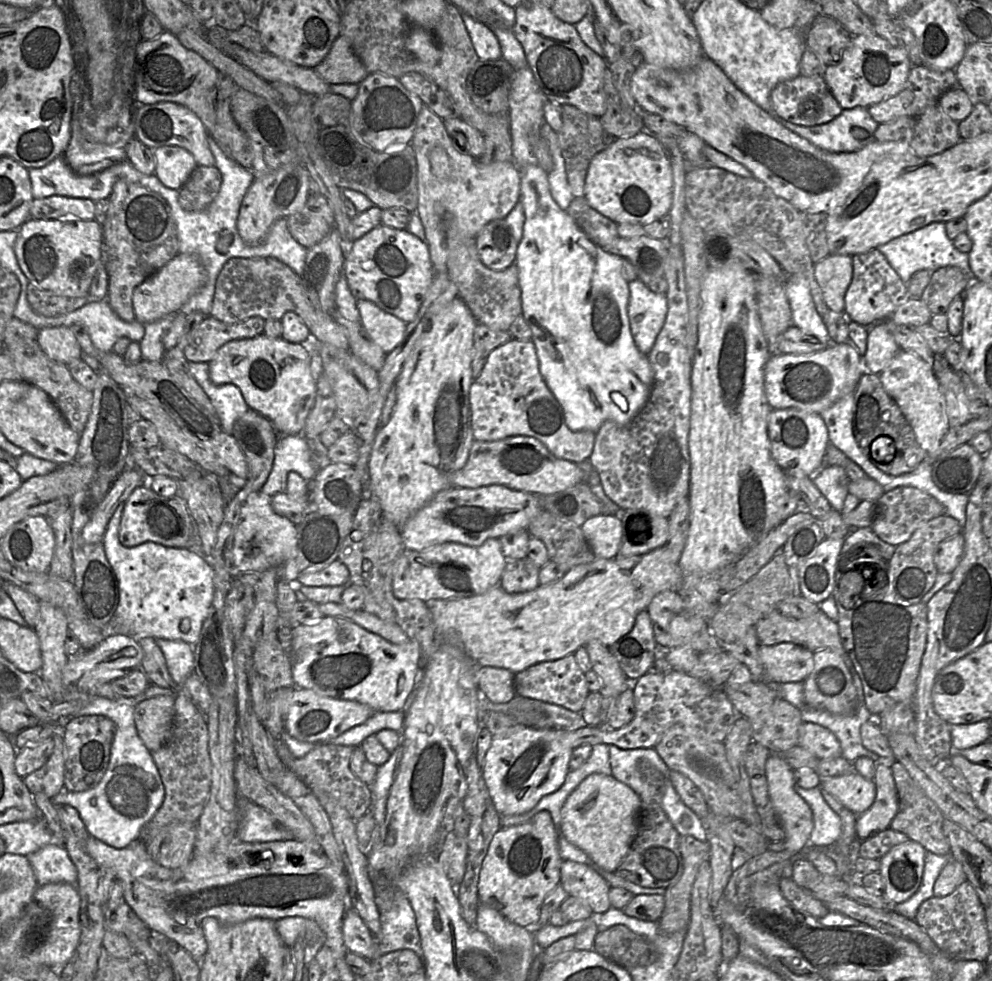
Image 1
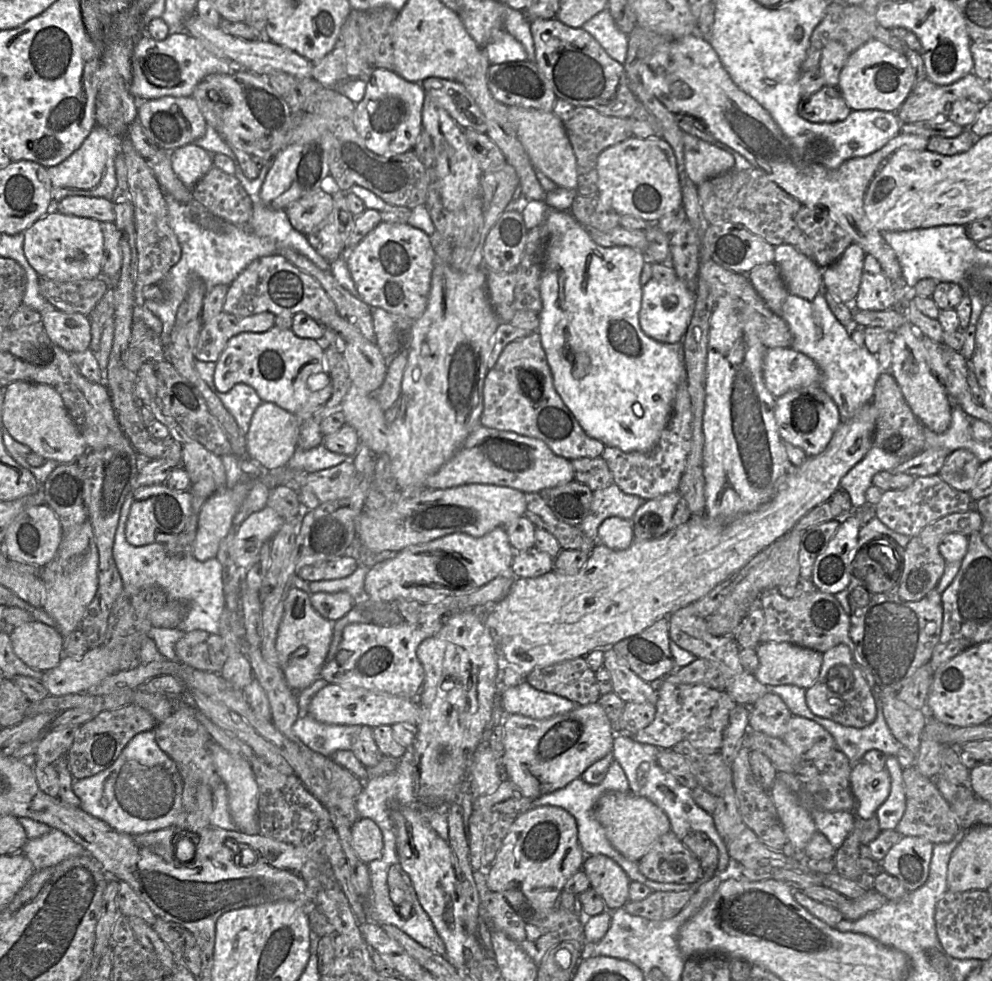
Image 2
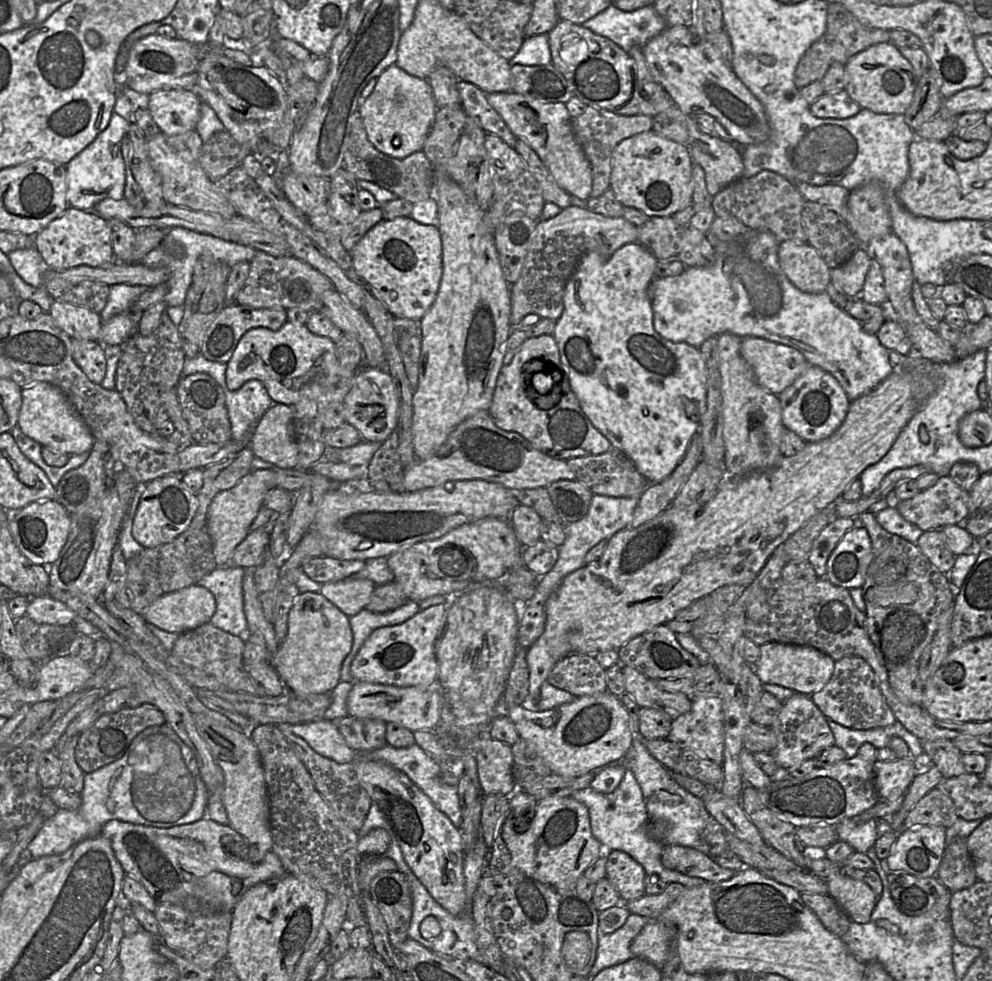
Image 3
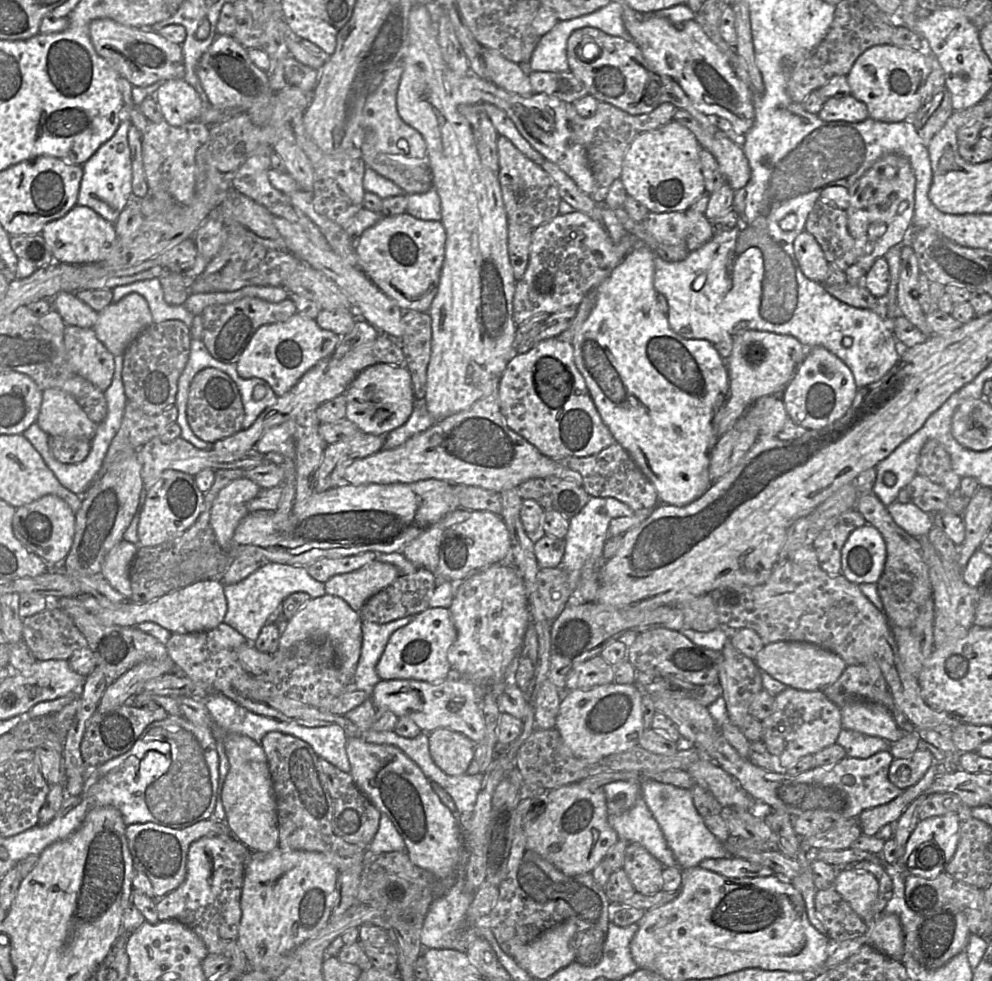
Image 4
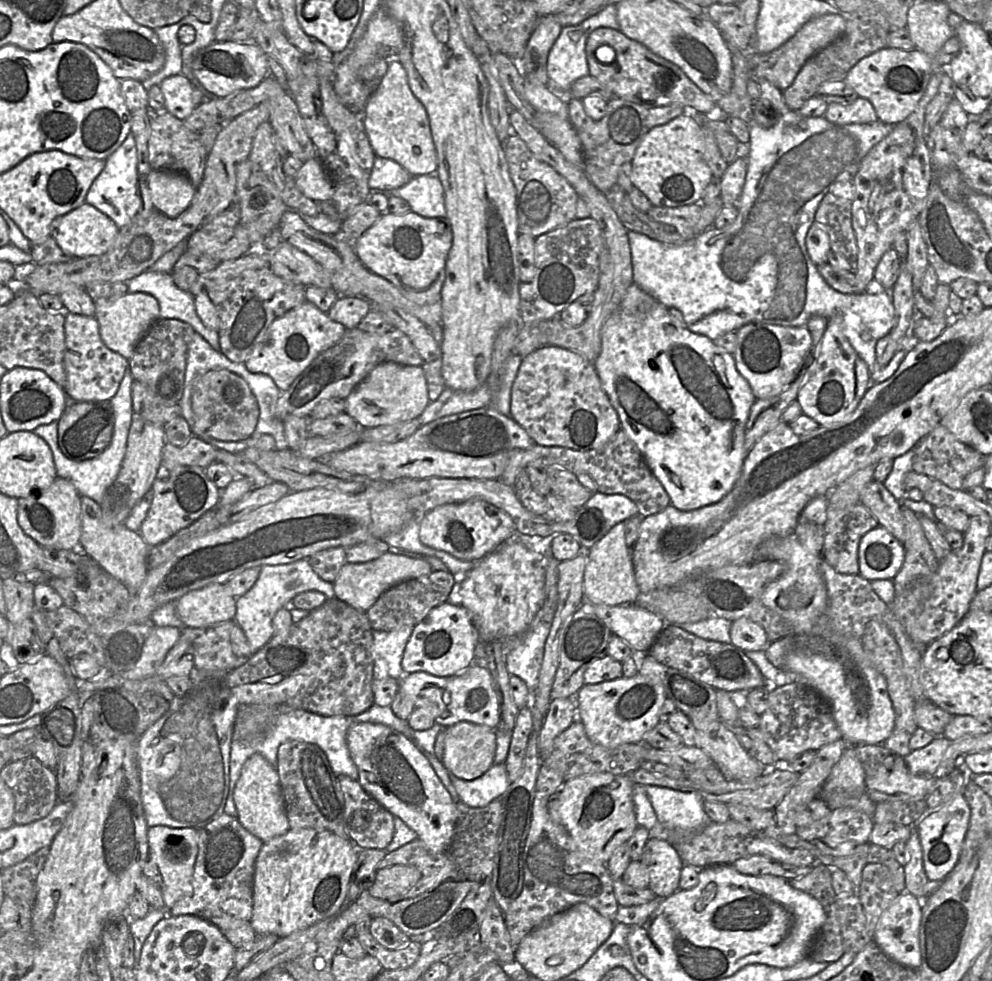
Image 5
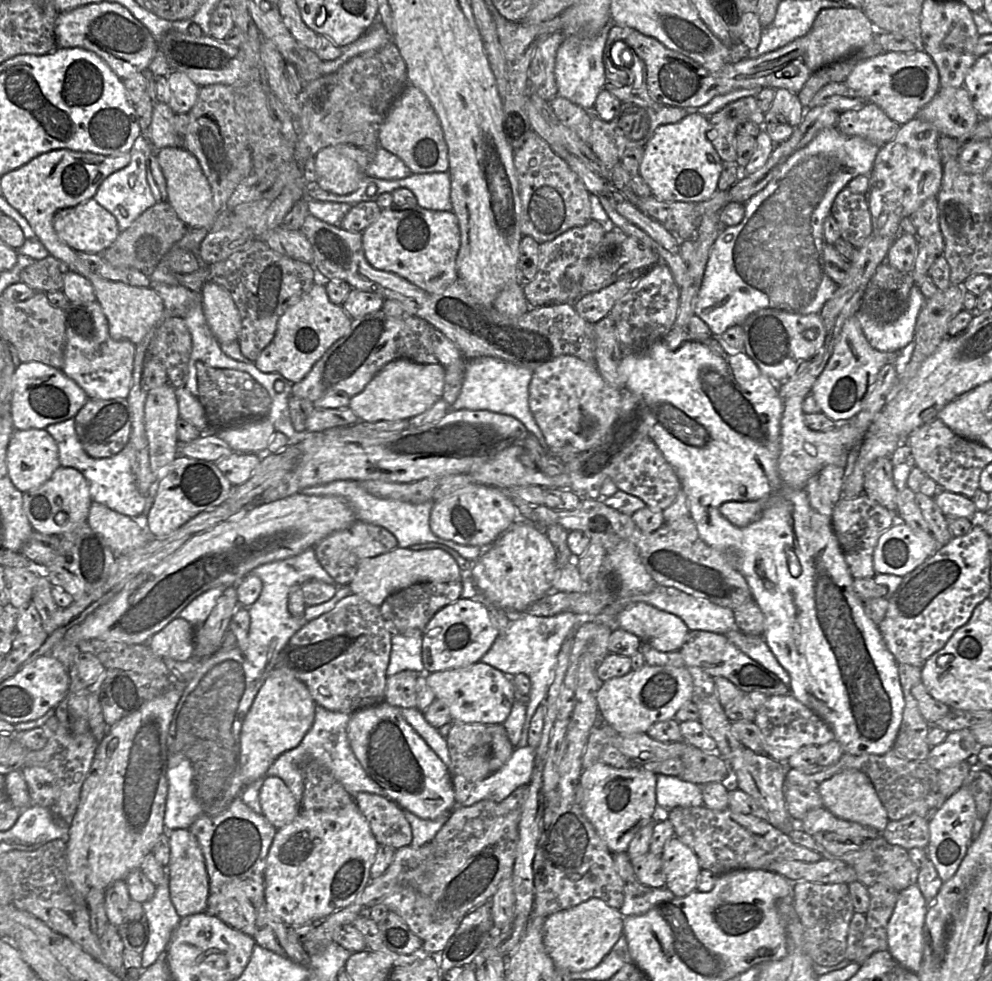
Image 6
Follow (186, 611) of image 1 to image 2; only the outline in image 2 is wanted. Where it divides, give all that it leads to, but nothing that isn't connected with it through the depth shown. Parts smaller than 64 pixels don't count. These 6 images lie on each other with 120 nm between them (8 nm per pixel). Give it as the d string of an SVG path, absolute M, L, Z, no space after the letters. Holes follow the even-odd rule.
M127 497L121 508L113 544L113 558L121 575L124 590L138 592L151 587L159 587L166 592L170 601L184 602L189 605L187 616L176 629L183 633L203 630L218 634L219 620L225 606L221 564L215 558L200 562L191 556L170 557L165 551L165 544L161 543L140 547L129 544L125 537L125 528L132 503L133 497Z

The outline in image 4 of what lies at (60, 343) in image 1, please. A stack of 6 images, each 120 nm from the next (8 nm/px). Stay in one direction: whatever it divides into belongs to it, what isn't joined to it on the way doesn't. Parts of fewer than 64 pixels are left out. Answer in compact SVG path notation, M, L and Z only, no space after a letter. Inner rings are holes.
M60 292L53 298L55 310L66 325L94 328L99 313L78 299L73 292Z

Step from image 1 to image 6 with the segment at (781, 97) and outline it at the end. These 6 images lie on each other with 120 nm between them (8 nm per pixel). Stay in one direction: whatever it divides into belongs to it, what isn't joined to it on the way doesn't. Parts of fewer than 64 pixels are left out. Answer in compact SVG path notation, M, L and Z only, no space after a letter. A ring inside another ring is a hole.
M871 102L859 110L841 112L836 126L842 134L862 137L878 147L891 141L901 127Z

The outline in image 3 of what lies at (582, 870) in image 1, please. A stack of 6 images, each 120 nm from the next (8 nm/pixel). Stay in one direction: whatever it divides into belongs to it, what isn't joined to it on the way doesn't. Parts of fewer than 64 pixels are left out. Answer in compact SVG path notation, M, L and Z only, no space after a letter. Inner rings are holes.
M620 850L607 853L606 878L618 892L622 903L645 895L644 868L629 854Z

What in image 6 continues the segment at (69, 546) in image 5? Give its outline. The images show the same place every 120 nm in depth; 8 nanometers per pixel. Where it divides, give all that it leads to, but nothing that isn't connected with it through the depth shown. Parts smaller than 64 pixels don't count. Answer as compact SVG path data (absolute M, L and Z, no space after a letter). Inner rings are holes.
M59 467L42 485L23 493L23 510L34 531L59 536L86 522L93 500L83 474L72 467Z

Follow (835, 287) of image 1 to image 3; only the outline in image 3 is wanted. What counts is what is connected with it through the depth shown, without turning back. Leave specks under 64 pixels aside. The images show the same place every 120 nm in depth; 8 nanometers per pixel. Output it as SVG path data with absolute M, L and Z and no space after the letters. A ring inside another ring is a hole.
M860 246L842 265L831 269L830 282L848 298L858 297L863 289L871 256Z

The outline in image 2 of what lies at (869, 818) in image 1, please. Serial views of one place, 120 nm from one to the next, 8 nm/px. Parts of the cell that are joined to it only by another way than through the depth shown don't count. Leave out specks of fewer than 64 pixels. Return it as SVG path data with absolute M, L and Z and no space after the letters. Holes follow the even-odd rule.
M889 755L887 757L885 769L891 778L891 789L889 796L875 813L881 831L896 829L906 809L905 788L902 778L903 768L896 756Z

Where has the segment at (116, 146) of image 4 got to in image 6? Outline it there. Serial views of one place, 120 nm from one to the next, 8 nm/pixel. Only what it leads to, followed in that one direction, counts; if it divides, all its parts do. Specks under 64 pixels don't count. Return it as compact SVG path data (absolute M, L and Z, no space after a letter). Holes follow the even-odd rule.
M140 137L130 152L129 164L109 175L92 198L116 218L120 232L130 227L144 211L157 203L147 181L147 160L150 155L151 145Z

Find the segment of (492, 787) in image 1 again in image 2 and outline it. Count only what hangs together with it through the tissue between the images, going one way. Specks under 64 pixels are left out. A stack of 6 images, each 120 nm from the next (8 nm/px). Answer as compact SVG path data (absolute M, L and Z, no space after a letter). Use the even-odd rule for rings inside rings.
M597 702L543 720L510 714L504 728L503 777L515 784L522 796L532 800L581 778L589 766L611 753L615 738L609 719Z

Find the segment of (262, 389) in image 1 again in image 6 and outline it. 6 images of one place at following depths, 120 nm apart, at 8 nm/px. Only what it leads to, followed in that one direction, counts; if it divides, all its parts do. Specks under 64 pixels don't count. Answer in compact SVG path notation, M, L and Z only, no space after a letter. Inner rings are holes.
M318 281L280 317L275 336L253 362L264 373L278 373L295 384L301 381L323 354L349 330L352 319L342 305L333 304L327 295L326 281Z

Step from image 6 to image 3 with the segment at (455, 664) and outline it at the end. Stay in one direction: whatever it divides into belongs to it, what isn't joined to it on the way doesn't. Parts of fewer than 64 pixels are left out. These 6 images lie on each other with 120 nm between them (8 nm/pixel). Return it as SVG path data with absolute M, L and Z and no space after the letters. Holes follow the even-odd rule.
M446 603L434 605L419 611L399 625L374 630L351 663L350 672L355 682L399 687L428 687L438 683L435 642L444 626L446 614Z

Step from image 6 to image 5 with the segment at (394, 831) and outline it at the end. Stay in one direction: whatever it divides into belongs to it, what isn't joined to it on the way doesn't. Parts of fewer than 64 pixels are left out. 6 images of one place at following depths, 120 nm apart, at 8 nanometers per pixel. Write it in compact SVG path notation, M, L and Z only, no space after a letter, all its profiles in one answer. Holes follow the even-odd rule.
M337 775L344 795L343 826L346 836L359 848L384 850L394 835L394 815L371 797L359 784L345 775Z

